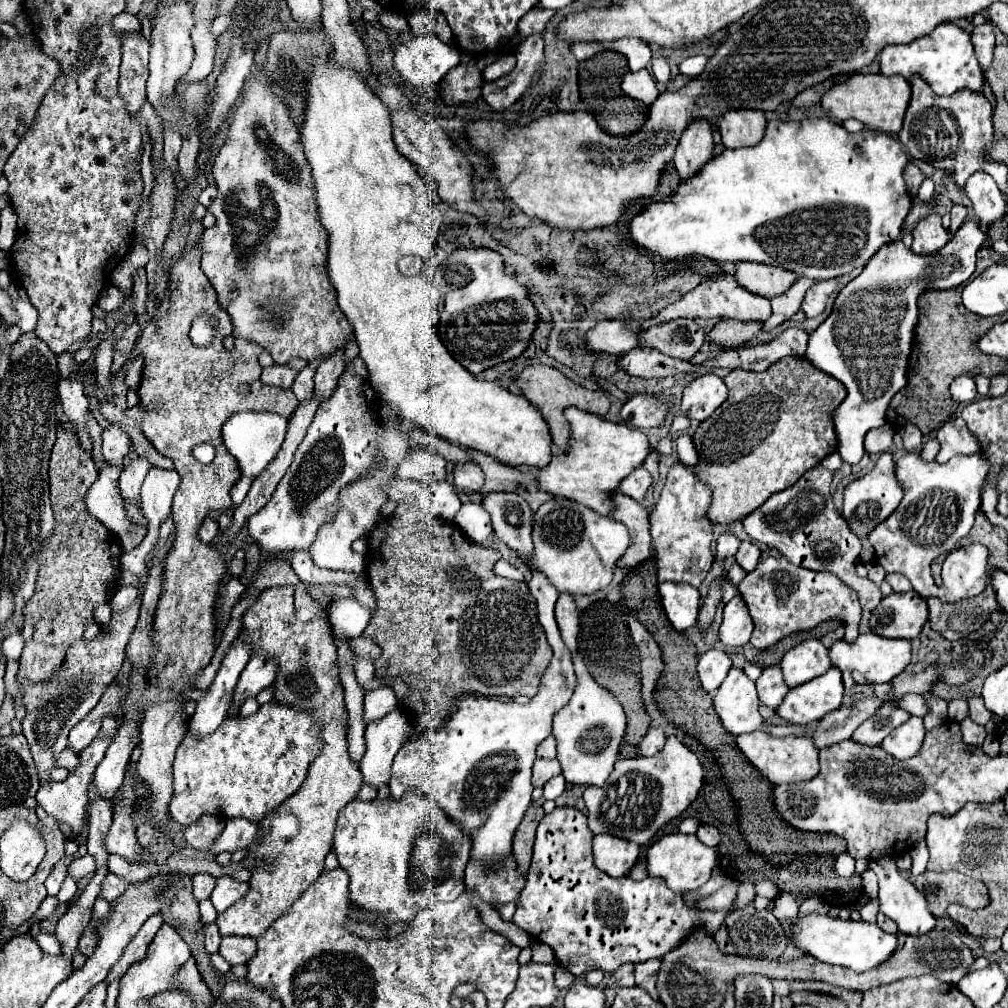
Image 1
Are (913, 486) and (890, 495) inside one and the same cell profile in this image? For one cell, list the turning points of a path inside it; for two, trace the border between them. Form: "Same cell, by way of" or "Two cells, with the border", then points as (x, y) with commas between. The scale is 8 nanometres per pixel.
Two cells, with the border (868, 536), (880, 523), (883, 523), (895, 512), (896, 507), (900, 504), (901, 496), (903, 496), (903, 490), (901, 490), (895, 476), (895, 459)

